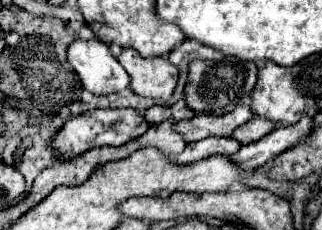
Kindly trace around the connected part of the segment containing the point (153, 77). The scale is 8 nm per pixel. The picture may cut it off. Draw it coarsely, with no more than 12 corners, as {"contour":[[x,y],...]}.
{"contour":[[124,47],[118,63],[136,95],[170,99],[178,69]]}

